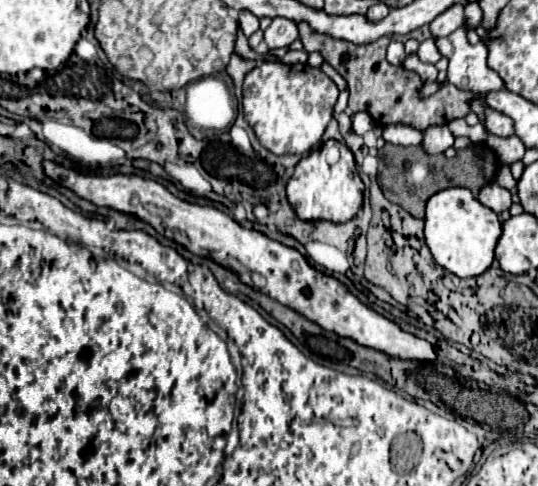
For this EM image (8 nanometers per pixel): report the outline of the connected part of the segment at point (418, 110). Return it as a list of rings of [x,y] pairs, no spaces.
[[[299,22],[299,38],[305,46],[305,52],[321,52],[321,56],[347,80],[349,86],[349,106],[347,114],[355,114],[359,110],[367,110],[377,126],[385,124],[409,124],[419,130],[425,130],[429,126],[443,126],[455,118],[465,118],[471,112],[469,102],[477,100],[473,92],[459,90],[453,84],[447,84],[443,90],[429,98],[421,98],[419,90],[423,86],[421,78],[417,72],[409,72],[403,66],[393,66],[387,62],[385,52],[389,38],[379,38],[377,42],[371,44],[351,44],[351,42],[341,42],[335,38],[325,38],[321,40],[319,46],[319,34],[309,28],[307,22]]]

